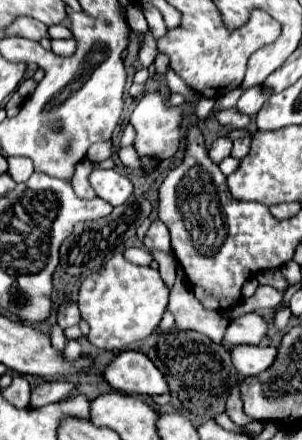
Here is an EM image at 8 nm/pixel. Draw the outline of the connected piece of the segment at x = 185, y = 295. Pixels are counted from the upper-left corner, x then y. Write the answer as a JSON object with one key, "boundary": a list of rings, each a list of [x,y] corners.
{"boundary":[[[177,270],[177,282],[171,290],[167,310],[173,314],[177,330],[195,330],[209,336],[209,340],[213,340],[215,344],[223,342],[225,328],[229,324],[227,316],[223,312],[205,310],[193,296],[181,270]]]}

